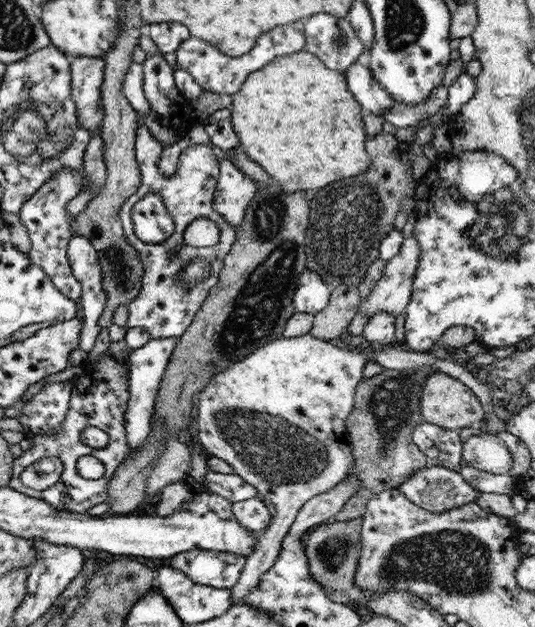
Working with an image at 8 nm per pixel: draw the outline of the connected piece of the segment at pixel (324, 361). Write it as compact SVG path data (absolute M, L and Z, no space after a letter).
M310 333L291 338L279 337L277 340L256 348L254 352L244 356L244 358L238 360L238 362L232 363L230 366L222 370L218 370L218 372L210 378L210 382L206 384L206 388L200 390L200 394L197 395L197 399L195 400L196 411L198 411L196 427L198 427L199 445L212 453L212 456L218 457L218 459L222 459L222 461L226 461L226 463L234 469L234 474L239 475L244 479L244 481L247 481L252 487L256 488L259 497L270 501L270 503L274 505L274 511L276 511L276 515L274 515L274 519L271 519L269 527L260 533L259 541L256 543L256 547L254 547L255 551L246 558L245 567L241 572L238 583L231 589L232 597L234 597L232 598L232 605L238 605L244 602L244 597L246 597L254 587L258 587L258 579L262 579L262 576L264 576L274 566L274 563L278 560L278 557L282 552L282 542L285 539L285 536L290 532L290 527L294 524L294 521L296 520L300 509L305 505L305 502L313 499L316 495L321 495L322 493L333 489L336 484L339 484L346 477L347 472L354 467L355 457L352 455L350 439L347 435L346 419L348 419L352 408L354 408L356 388L358 383L364 379L362 377L362 370L366 367L368 361L374 361L374 363L378 363L378 365L382 365L383 368L388 370L405 370L410 368L420 368L420 366L434 366L436 370L442 371L445 374L450 375L452 379L456 379L459 383L462 383L462 385L468 386L470 390L478 396L480 402L482 402L486 413L488 413L490 409L493 409L491 387L489 385L482 385L482 383L476 379L476 376L466 368L462 367L460 363L452 361L451 359L438 359L434 357L434 355L431 355L429 351L415 352L414 350L408 349L404 345L396 342L386 346L372 346L369 349L361 349L359 347L347 346L344 343L337 344L331 340L323 340L314 337Z

